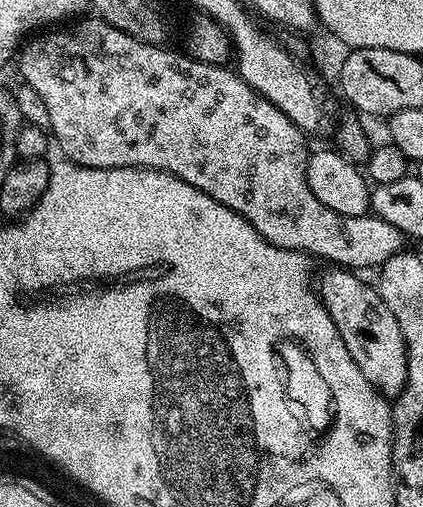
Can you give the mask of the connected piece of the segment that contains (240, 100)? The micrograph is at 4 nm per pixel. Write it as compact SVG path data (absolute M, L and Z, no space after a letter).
M99 17L83 19L76 21L81 21L81 23L76 23L73 27L60 25L55 29L45 30L43 33L29 38L23 44L18 55L20 75L24 78L21 80L27 86L38 89L38 94L41 95L42 101L46 104L46 113L50 113L48 127L50 128L51 138L54 140L55 146L56 143L60 146L60 151L64 154L61 156L67 162L77 163L83 167L93 167L94 169L149 167L155 171L169 171L171 175L178 177L181 183L194 185L197 191L214 197L214 201L226 205L231 211L238 213L246 221L250 221L250 225L254 225L254 229L258 229L258 233L266 242L278 245L282 249L303 251L309 257L317 255L320 259L329 259L332 262L329 264L340 269L360 269L356 267L379 269L384 266L385 261L391 255L397 255L399 251L405 250L406 237L401 231L394 229L394 225L390 225L390 221L380 219L371 213L358 217L342 217L342 213L334 213L334 209L326 209L326 205L322 205L322 201L318 201L318 197L314 197L314 192L311 191L310 185L306 181L306 165L308 164L310 147L304 144L305 132L300 131L298 125L294 125L294 121L290 121L290 117L286 117L286 113L282 113L273 103L266 101L266 97L262 97L254 89L250 89L250 85L246 85L246 81L242 81L242 77L237 75L235 70L224 65L216 66L203 63L180 51L180 55L176 51L167 51L164 45L144 43Z

